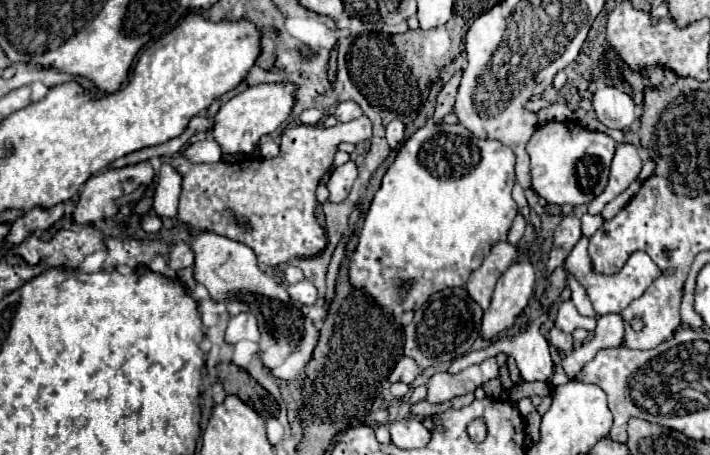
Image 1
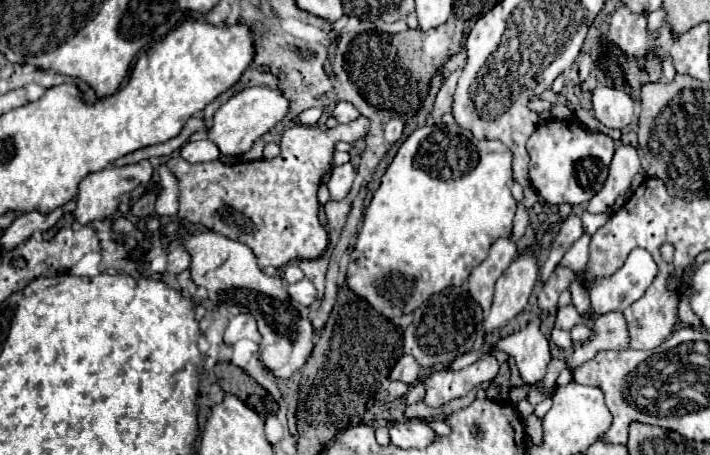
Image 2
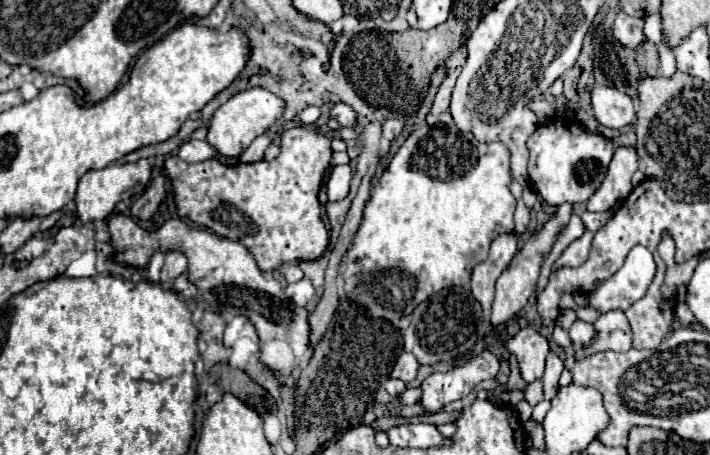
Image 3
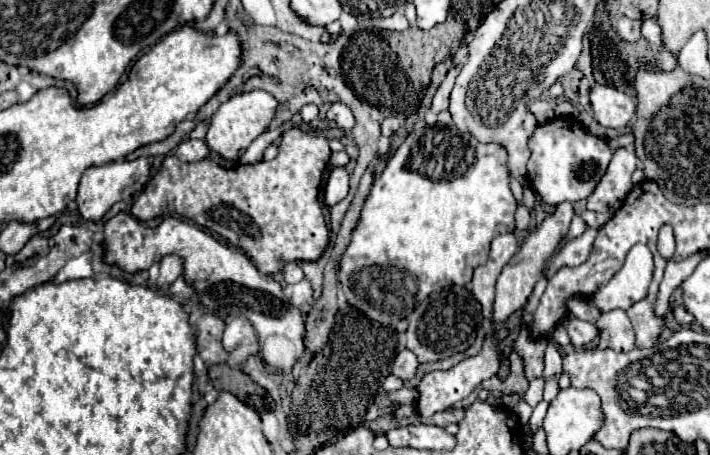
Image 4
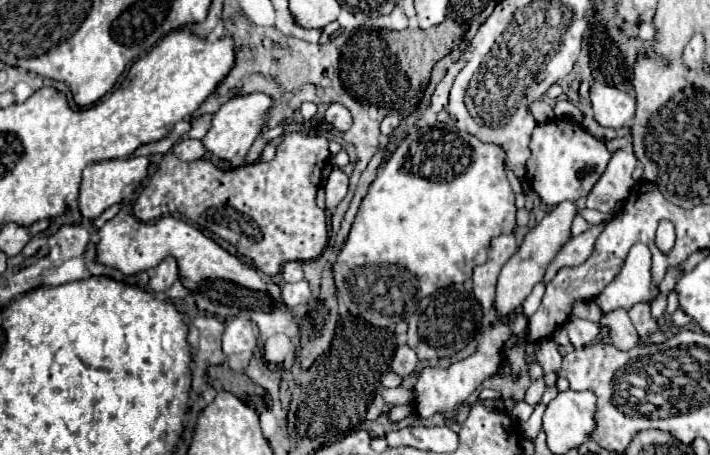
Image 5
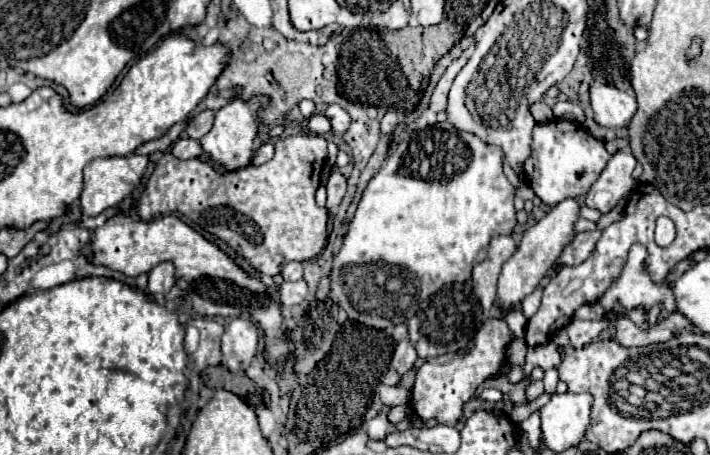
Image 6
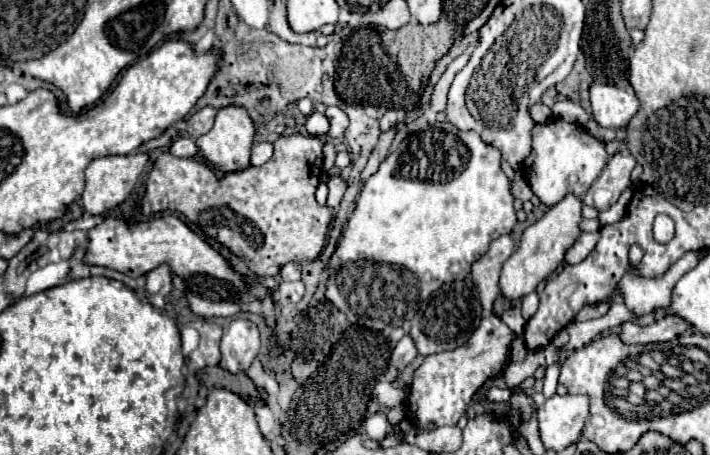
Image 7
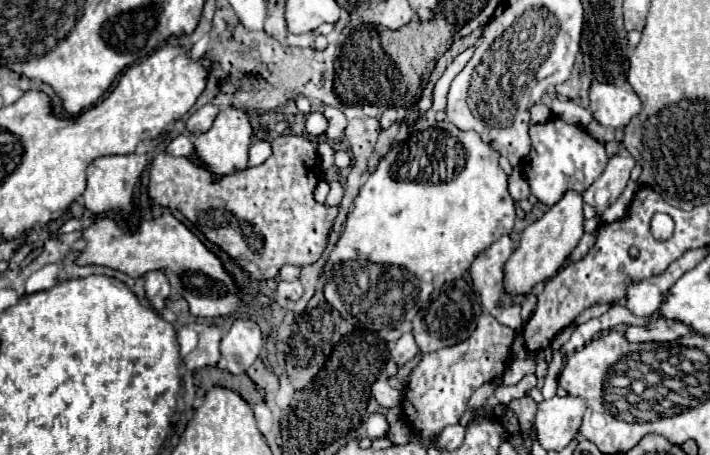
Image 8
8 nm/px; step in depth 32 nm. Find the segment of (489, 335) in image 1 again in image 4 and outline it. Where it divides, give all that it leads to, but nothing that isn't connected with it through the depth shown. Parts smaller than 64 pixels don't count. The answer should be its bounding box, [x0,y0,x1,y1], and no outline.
[494,202,574,322]

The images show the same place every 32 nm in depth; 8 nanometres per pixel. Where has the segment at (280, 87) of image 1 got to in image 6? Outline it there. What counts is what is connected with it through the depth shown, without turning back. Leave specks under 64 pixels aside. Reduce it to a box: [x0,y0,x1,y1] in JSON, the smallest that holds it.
[200,96,270,170]

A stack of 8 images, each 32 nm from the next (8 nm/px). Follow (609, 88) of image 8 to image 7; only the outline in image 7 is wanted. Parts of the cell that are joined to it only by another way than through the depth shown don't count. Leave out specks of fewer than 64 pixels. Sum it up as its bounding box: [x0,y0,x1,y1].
[590,84,638,128]

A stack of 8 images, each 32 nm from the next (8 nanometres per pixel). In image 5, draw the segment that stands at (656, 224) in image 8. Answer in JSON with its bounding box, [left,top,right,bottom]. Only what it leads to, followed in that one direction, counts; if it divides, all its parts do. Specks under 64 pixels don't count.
[656,220,674,254]

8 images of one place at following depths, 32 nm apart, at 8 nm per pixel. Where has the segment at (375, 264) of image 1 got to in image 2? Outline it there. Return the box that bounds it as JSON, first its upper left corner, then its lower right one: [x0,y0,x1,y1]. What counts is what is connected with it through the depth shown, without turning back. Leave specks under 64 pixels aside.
[346,124,516,320]

